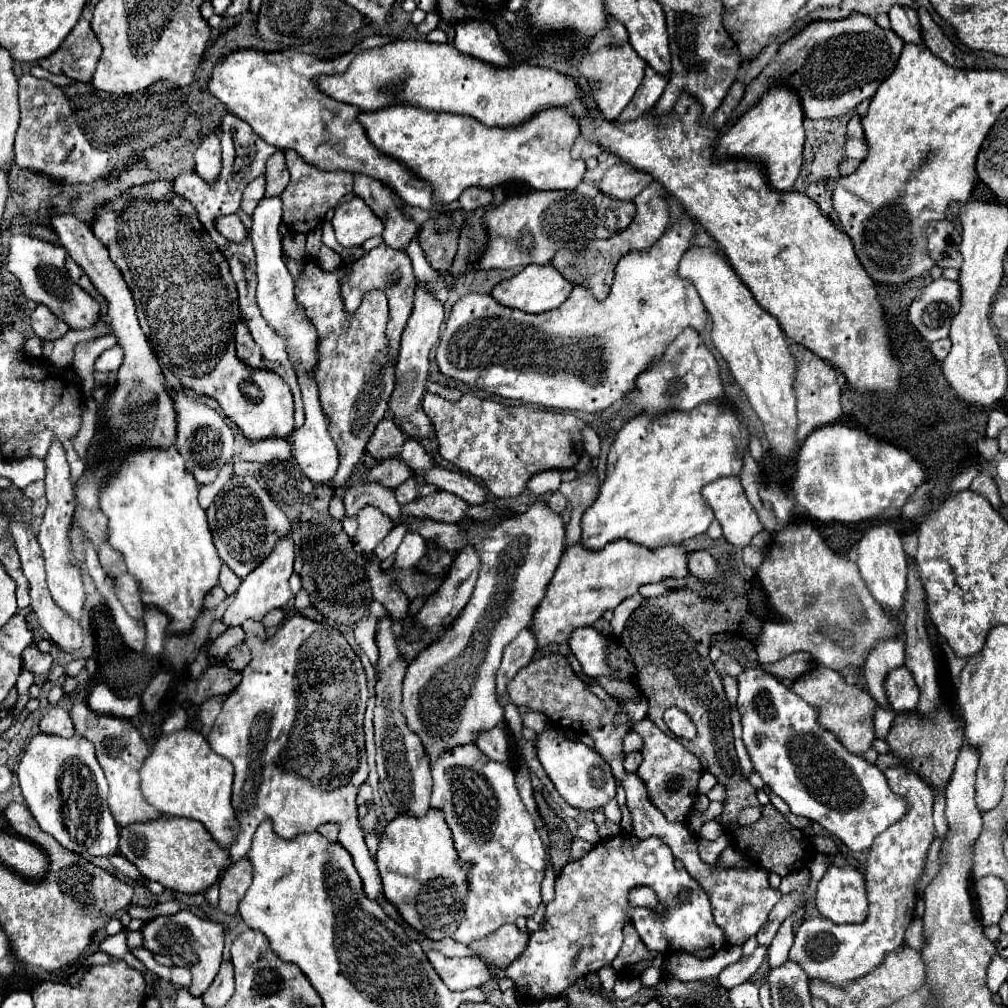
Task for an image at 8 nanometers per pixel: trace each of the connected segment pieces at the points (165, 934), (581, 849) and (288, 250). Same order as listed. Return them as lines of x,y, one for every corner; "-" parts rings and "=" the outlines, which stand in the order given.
182,910
174,916
158,916
146,922
142,928
142,946
152,954
166,954
172,962
190,962
188,968
192,972
192,982
188,986
190,994
200,998
208,986
214,982
220,964
222,964
222,948
224,948
224,928
216,922
204,920
188,910
=
576,838
574,842
572,842
572,858
574,860
578,860
578,858
582,858
586,852
590,852
592,850
592,844
588,844
586,840
580,840
580,838
=
292,232
282,239
283,252
292,259
301,260
305,256
306,235

